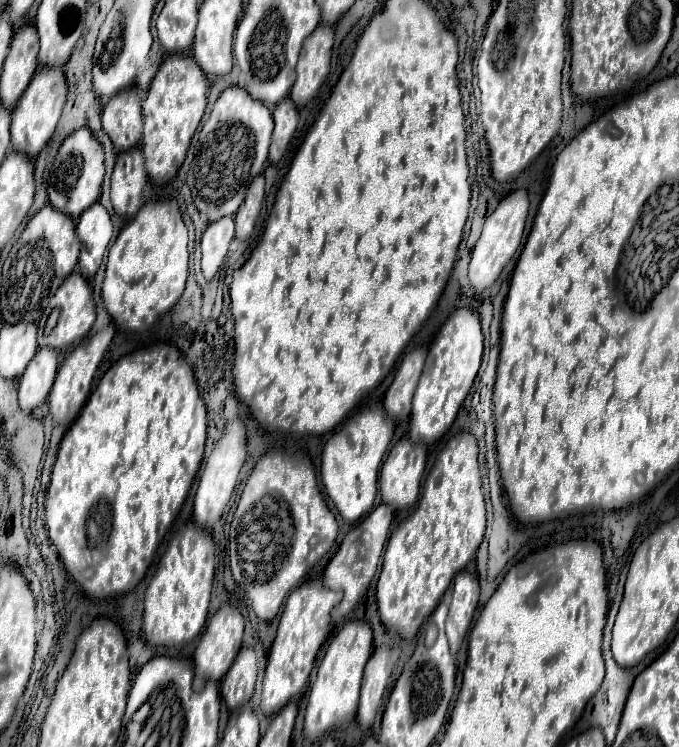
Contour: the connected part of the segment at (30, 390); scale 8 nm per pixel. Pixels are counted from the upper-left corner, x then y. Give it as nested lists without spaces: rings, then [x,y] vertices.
[[[39,348],[37,356],[29,362],[29,368],[19,378],[19,406],[31,412],[47,400],[57,374],[57,352],[53,348]]]

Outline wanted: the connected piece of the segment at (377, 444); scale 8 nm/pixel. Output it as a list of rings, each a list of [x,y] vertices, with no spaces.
[[[375,404],[355,416],[351,416],[339,432],[335,432],[323,448],[321,478],[327,488],[327,494],[345,522],[357,522],[363,518],[375,500],[377,494],[377,474],[381,460],[387,452],[387,446],[393,438],[395,424],[381,412],[381,404]]]

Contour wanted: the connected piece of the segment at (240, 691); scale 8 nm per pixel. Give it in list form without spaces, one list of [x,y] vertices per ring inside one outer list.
[[[243,646],[241,652],[237,654],[237,660],[233,662],[233,666],[229,668],[221,682],[221,696],[225,698],[225,704],[231,712],[237,712],[251,700],[255,678],[257,678],[257,656],[253,648]]]

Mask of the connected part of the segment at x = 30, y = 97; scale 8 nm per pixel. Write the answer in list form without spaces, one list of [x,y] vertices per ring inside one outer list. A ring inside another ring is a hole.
[[[55,68],[37,70],[37,76],[33,76],[33,84],[29,84],[29,88],[25,90],[25,96],[21,96],[21,100],[17,102],[17,108],[13,110],[11,148],[15,152],[23,152],[29,158],[37,158],[37,154],[43,150],[43,146],[49,142],[49,138],[55,132],[65,98],[67,98],[67,82],[65,82],[63,70],[55,70]]]

